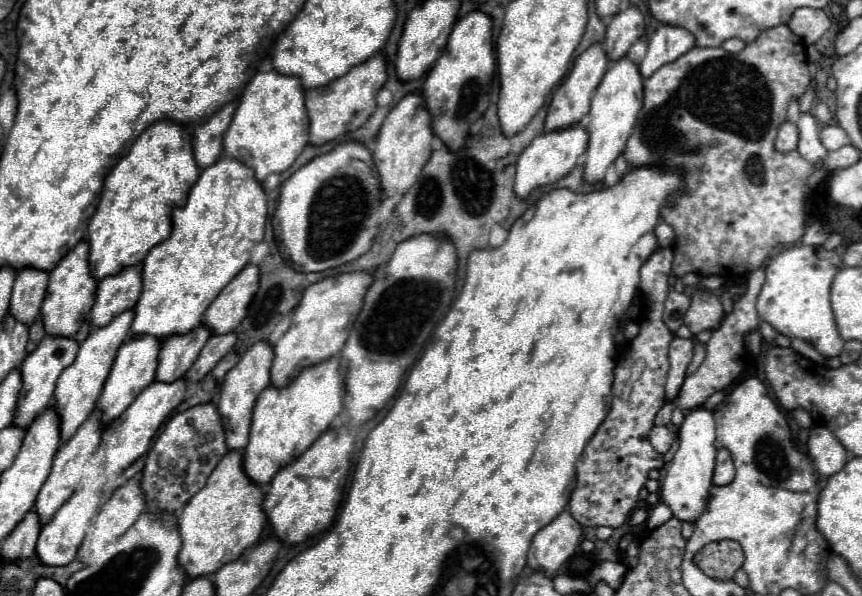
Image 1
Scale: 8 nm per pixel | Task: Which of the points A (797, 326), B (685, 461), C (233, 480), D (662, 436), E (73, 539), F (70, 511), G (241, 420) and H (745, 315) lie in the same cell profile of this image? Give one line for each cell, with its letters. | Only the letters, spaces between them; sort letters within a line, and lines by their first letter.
A
B
C
D
E F
G
H

